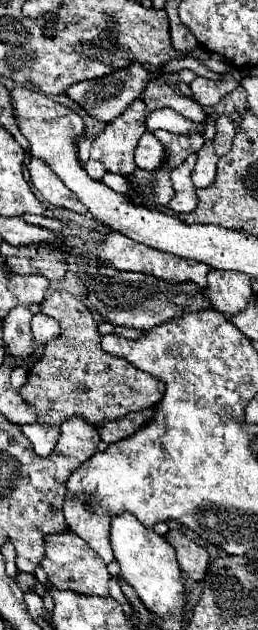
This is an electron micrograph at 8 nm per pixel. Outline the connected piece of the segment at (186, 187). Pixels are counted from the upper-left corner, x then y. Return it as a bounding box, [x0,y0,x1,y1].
[169,154,197,208]

